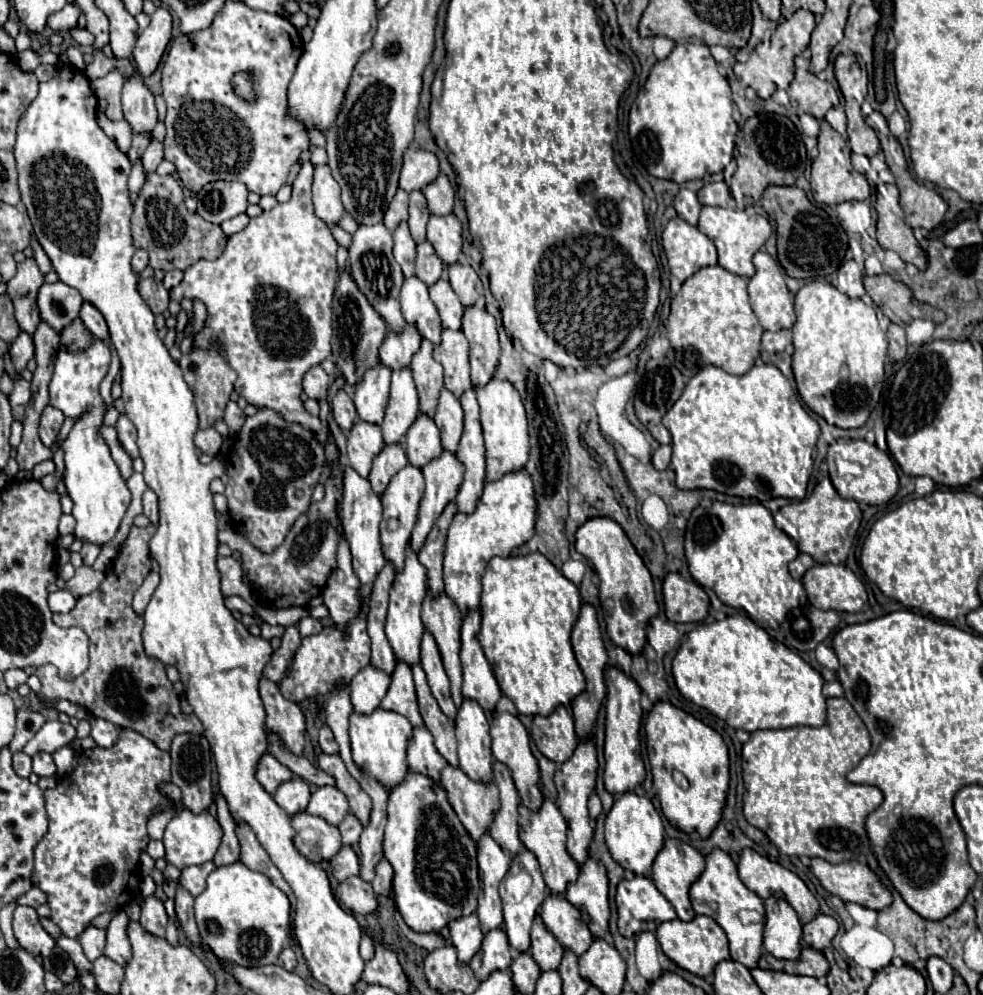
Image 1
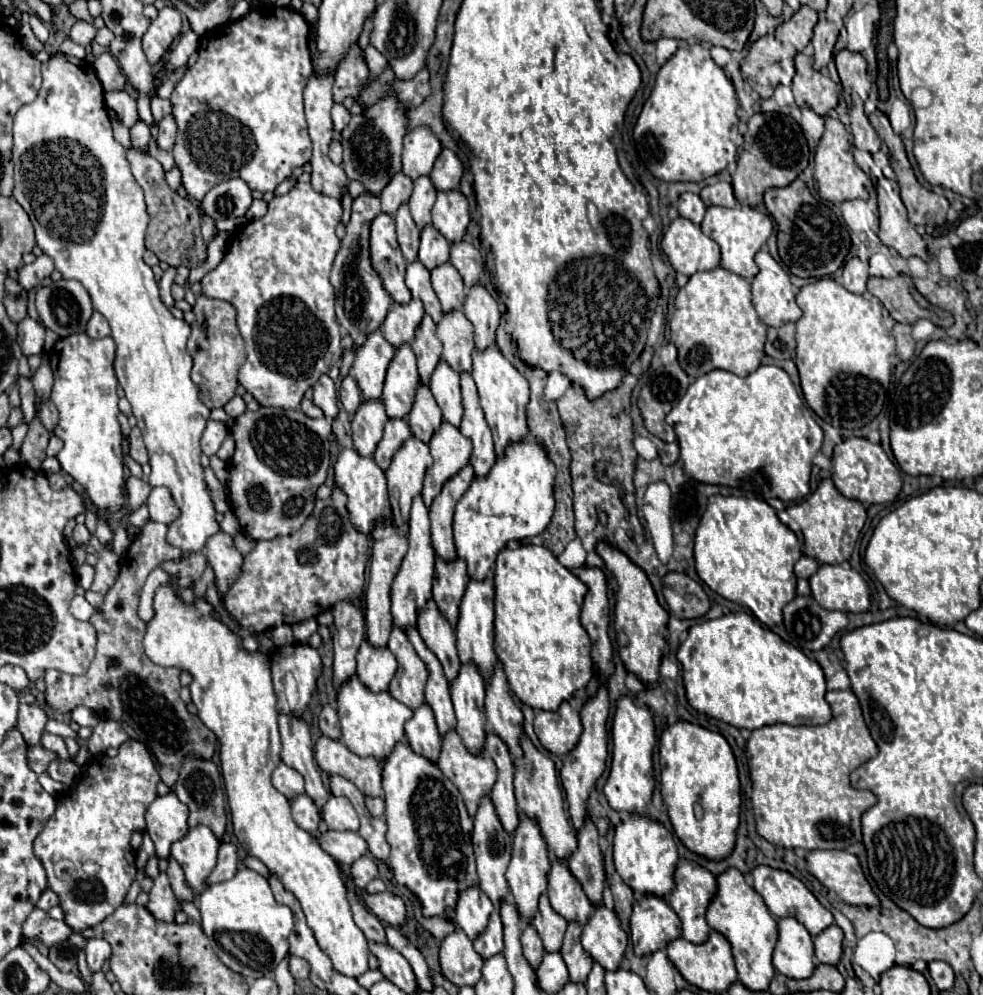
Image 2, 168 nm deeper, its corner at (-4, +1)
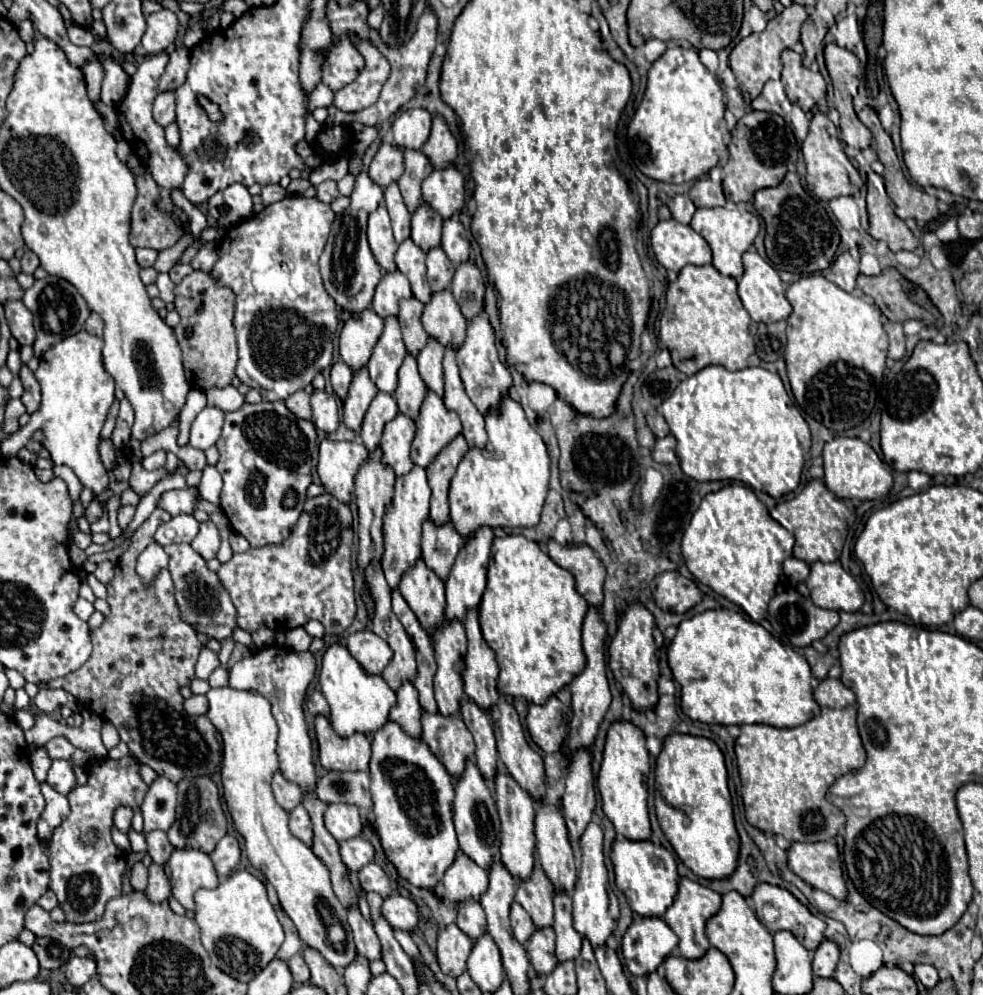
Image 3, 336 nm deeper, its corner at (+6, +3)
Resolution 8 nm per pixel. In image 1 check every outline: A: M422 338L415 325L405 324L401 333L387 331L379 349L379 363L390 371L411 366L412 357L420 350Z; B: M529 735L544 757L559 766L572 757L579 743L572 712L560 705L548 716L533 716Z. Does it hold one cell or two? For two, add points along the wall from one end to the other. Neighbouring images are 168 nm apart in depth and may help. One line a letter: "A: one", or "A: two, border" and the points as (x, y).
A: one
B: one

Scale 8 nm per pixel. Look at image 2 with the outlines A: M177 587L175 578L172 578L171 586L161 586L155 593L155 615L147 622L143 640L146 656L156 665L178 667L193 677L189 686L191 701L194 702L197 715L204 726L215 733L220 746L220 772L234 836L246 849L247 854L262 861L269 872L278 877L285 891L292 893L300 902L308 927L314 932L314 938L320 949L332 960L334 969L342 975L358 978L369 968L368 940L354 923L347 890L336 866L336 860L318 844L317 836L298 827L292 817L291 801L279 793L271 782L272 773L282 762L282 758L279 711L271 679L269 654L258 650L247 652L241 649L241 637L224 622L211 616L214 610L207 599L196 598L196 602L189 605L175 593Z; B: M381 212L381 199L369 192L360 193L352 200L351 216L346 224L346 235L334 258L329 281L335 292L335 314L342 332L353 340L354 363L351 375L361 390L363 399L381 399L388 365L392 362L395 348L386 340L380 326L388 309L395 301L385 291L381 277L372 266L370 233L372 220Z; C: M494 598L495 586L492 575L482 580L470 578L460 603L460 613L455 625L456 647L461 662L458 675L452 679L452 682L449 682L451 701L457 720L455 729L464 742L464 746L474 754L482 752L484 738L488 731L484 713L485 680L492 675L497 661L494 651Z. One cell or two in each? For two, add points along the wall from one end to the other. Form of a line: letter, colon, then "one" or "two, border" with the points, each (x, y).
A: one
B: two, border (379, 328), (372, 331), (360, 344), (353, 348)
C: two, border (461, 662), (472, 662), (485, 679)

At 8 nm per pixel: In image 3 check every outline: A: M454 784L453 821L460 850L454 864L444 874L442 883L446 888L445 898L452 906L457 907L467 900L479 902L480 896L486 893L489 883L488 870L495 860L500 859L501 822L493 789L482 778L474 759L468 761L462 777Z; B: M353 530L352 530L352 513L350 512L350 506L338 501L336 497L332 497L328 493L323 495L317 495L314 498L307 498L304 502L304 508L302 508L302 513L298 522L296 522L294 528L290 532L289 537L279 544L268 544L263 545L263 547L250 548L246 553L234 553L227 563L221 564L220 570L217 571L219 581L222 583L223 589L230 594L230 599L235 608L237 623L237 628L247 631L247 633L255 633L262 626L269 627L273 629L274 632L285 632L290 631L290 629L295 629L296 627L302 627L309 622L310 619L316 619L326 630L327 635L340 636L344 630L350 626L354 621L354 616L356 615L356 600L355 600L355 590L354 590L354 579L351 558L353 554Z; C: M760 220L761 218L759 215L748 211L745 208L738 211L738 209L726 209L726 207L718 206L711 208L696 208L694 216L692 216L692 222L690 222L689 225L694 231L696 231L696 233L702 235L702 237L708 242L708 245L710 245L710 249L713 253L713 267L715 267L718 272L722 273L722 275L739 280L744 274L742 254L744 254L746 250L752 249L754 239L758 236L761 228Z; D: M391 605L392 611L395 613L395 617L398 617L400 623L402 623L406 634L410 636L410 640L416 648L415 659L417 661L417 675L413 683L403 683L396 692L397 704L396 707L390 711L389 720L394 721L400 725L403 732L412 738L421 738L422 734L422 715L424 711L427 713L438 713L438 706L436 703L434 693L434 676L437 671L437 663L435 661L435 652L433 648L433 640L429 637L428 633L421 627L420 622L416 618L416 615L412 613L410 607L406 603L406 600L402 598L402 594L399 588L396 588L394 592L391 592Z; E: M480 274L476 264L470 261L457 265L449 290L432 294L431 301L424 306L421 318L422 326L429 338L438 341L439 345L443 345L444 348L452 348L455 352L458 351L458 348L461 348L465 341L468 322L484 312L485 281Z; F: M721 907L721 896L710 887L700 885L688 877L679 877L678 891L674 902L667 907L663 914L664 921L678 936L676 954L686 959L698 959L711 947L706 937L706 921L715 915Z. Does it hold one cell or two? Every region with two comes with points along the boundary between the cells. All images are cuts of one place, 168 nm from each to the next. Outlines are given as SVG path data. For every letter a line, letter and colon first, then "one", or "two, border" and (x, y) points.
A: two, border (460, 850), (476, 864), (487, 870)
B: one
C: one
D: two, border (413, 683), (418, 694), (419, 704), (425, 710)
E: two, border (449, 289), (459, 307), (459, 311), (469, 321)
F: one

